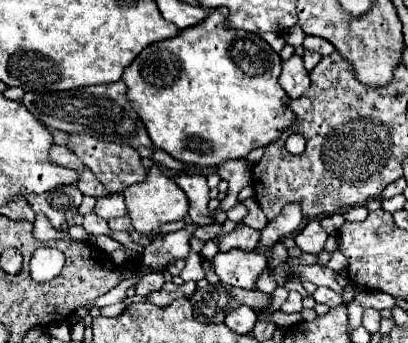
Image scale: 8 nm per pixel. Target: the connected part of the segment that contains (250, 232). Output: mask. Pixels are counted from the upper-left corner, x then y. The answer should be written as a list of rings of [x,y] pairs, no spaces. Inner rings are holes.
[[[237,223],[237,227],[235,227],[231,233],[227,233],[227,235],[221,237],[219,249],[221,249],[221,251],[231,251],[231,249],[239,247],[239,249],[251,251],[251,249],[257,247],[259,235],[261,235],[261,233],[259,233],[257,229],[251,229],[251,227],[247,227],[245,223]]]

